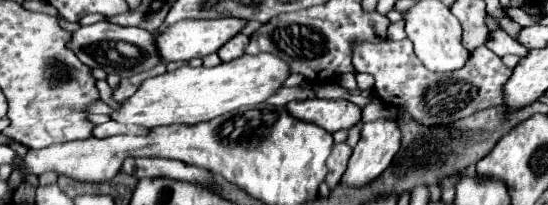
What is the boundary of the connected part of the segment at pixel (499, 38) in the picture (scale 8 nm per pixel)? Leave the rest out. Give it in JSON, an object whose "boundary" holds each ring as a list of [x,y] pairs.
{"boundary":[[[496,29],[496,31],[490,34],[490,39],[488,40],[488,47],[492,53],[496,53],[498,57],[504,57],[508,53],[514,53],[518,57],[524,57],[528,54],[529,49],[522,47],[520,43],[514,43],[514,39],[502,31],[502,29]]]}

